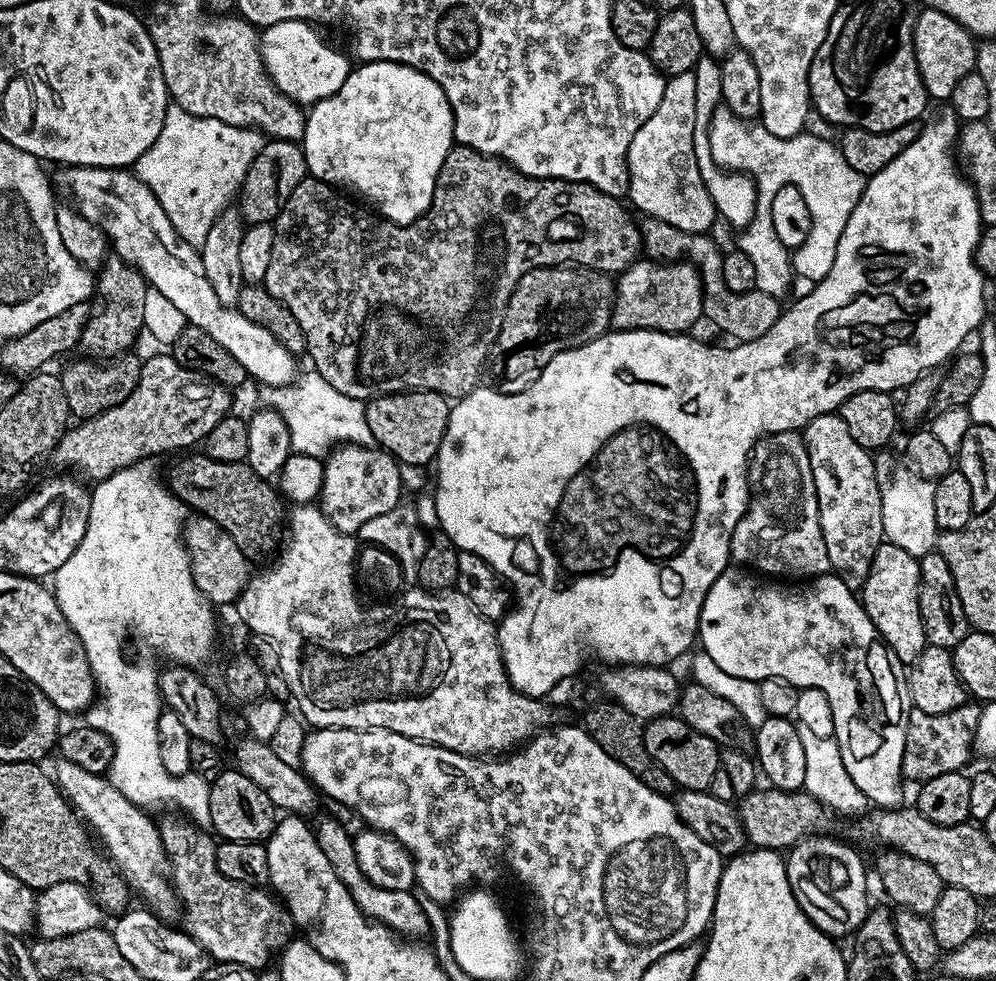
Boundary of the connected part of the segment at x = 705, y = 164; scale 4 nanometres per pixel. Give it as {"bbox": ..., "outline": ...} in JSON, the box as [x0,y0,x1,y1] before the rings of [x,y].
{"bbox":[694,54,756,230],"outline":[[[705,54],[698,58],[694,69],[694,158],[698,162],[698,170],[702,174],[702,182],[710,194],[710,198],[716,207],[717,217],[721,221],[733,224],[736,230],[748,225],[756,209],[756,182],[751,176],[743,171],[728,173],[727,167],[718,163],[717,157],[710,154],[710,134],[708,133],[708,123],[712,120],[712,115],[716,109],[721,107],[722,101],[722,74],[719,63],[713,57]]]}

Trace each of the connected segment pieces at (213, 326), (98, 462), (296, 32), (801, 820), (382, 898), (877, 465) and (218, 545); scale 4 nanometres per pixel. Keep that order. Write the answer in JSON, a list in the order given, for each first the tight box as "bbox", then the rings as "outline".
[{"bbox":[54,166,298,387],"outline":[[[64,166],[54,176],[54,184],[61,188],[69,196],[71,203],[77,212],[81,212],[87,220],[94,222],[104,232],[111,242],[115,255],[124,263],[132,264],[143,273],[145,280],[151,289],[162,292],[165,298],[170,299],[184,314],[187,323],[198,326],[220,346],[223,346],[234,355],[247,370],[251,379],[255,378],[267,387],[280,387],[291,384],[298,374],[295,355],[286,350],[284,346],[267,328],[256,322],[250,322],[245,315],[235,307],[224,305],[214,291],[214,286],[206,277],[206,268],[197,249],[189,246],[185,240],[181,240],[173,228],[173,224],[166,217],[161,204],[154,198],[153,192],[145,186],[133,171],[122,168],[95,168],[94,166]]]},{"bbox":[51,354,233,482],"outline":[[[171,354],[152,356],[140,365],[140,377],[138,386],[134,386],[134,394],[130,394],[126,402],[98,414],[93,420],[80,420],[77,428],[69,427],[57,442],[51,459],[57,460],[64,468],[73,468],[72,472],[79,474],[85,481],[99,482],[110,478],[110,474],[118,470],[137,464],[139,460],[157,458],[163,452],[179,453],[181,450],[195,449],[192,447],[204,441],[210,430],[214,430],[214,426],[218,426],[218,422],[222,422],[222,418],[233,411],[232,396],[233,393],[224,385],[213,383],[209,377],[183,368]]]},{"bbox":[259,20,350,106],"outline":[[[283,20],[259,33],[260,53],[268,77],[291,100],[301,106],[311,106],[324,100],[346,82],[350,63],[336,48],[331,48],[317,29],[307,20]]]},{"bbox":[739,786,829,850],"outline":[[[760,786],[746,793],[739,803],[739,820],[747,836],[747,843],[757,848],[791,850],[801,840],[829,831],[829,809],[819,804],[812,795],[803,790],[783,792],[780,788]]]},{"bbox":[314,820,429,938],"outline":[[[336,820],[322,821],[320,825],[315,825],[314,831],[322,854],[326,854],[326,862],[330,862],[334,874],[338,874],[338,882],[342,882],[346,890],[350,890],[350,898],[354,898],[354,902],[365,916],[385,924],[387,928],[404,938],[424,938],[429,935],[426,914],[414,900],[411,891],[384,890],[382,886],[370,882],[366,874],[362,874],[362,866],[358,866],[358,854],[354,854],[354,836],[351,831],[348,833]]]},{"bbox":[874,450,938,556],"outline":[[[880,450],[874,456],[874,474],[878,482],[878,494],[882,498],[882,526],[884,540],[894,546],[902,546],[906,554],[925,556],[938,544],[938,529],[934,514],[934,484],[911,467],[907,459],[898,457],[892,450]]]},{"bbox":[183,514,250,605],"outline":[[[203,514],[187,521],[183,538],[198,590],[202,590],[204,597],[211,600],[213,605],[235,605],[250,579],[249,557],[236,545],[234,538],[226,534],[226,530],[222,530],[210,517]]]}]

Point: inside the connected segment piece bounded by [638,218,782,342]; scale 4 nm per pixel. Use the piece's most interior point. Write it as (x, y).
(744, 315)

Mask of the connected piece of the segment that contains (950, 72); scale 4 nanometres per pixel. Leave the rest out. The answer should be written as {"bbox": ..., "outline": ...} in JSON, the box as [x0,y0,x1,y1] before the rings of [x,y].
{"bbox":[914,7,977,102],"outline":[[[925,7],[916,17],[914,26],[914,54],[918,62],[920,77],[929,97],[936,102],[951,101],[954,86],[961,78],[974,71],[976,66],[977,41],[950,14],[937,8]]]}

